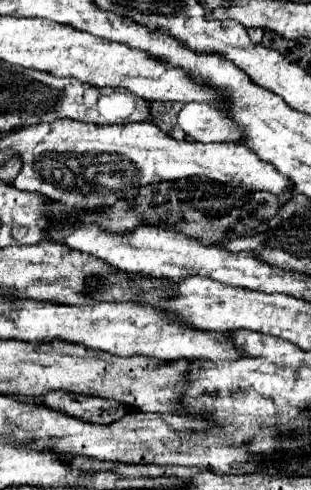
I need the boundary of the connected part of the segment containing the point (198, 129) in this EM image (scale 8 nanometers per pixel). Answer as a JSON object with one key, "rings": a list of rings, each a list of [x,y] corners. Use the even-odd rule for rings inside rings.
{"rings":[[[200,102],[184,104],[176,124],[196,142],[240,142],[242,136],[226,114]]]}

